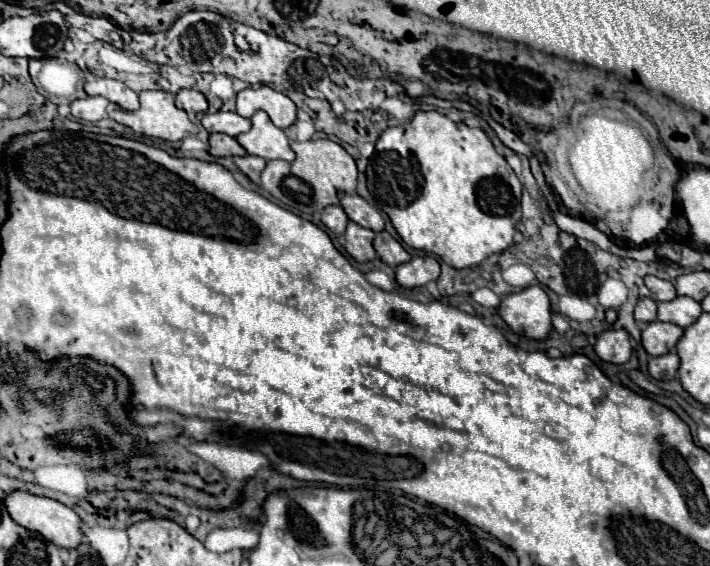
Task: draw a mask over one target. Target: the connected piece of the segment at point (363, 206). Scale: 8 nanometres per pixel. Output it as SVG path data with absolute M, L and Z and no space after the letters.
M340 192L340 206L344 208L346 216L360 224L362 228L370 228L374 232L382 232L384 230L384 218L382 214L372 206L368 204L364 198L360 198L358 194L344 194Z

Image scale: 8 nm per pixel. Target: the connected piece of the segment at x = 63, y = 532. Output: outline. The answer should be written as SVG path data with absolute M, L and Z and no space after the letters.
M14 490L10 494L4 496L4 504L8 508L8 514L12 516L14 522L18 522L20 526L32 530L32 532L38 532L42 534L46 540L54 542L56 546L62 546L62 548L76 548L82 540L82 530L80 530L80 518L76 516L74 510L70 510L68 506L56 502L56 500L50 500L50 498L44 498L44 496L36 496L36 494L30 494L30 492L24 492L24 490Z

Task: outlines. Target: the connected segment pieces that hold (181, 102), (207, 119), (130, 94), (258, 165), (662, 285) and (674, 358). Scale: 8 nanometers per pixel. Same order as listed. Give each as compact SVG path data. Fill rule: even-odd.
M190 88L190 90L180 90L178 96L176 96L176 102L178 102L178 106L180 106L182 110L186 110L188 114L190 114L190 112L200 114L200 112L206 112L206 108L208 108L208 102L206 102L204 94L198 92L198 90L192 90L192 88Z
M216 112L216 114L204 114L202 116L202 126L214 134L214 132L222 132L228 136L238 136L242 132L250 130L250 120L242 118L236 112Z
M98 78L94 82L86 82L84 90L88 96L104 96L124 110L138 108L138 94L134 90L130 90L124 82L110 80L110 78Z
M242 156L242 158L234 158L236 166L254 182L260 182L260 174L266 168L266 160L264 158L256 158L256 156Z
M646 276L646 278L644 278L644 282L646 282L648 290L652 292L652 294L650 294L650 298L652 298L652 300L656 300L656 302L674 300L674 298L678 296L678 294L676 294L674 284L672 284L672 282L668 282L668 280L662 280L662 278L658 278L658 276Z
M672 348L668 354L664 356L656 356L656 358L650 358L648 362L648 372L652 378L656 380L674 380L676 378L676 372L678 372L678 366L680 366L680 358L676 354L676 350Z

